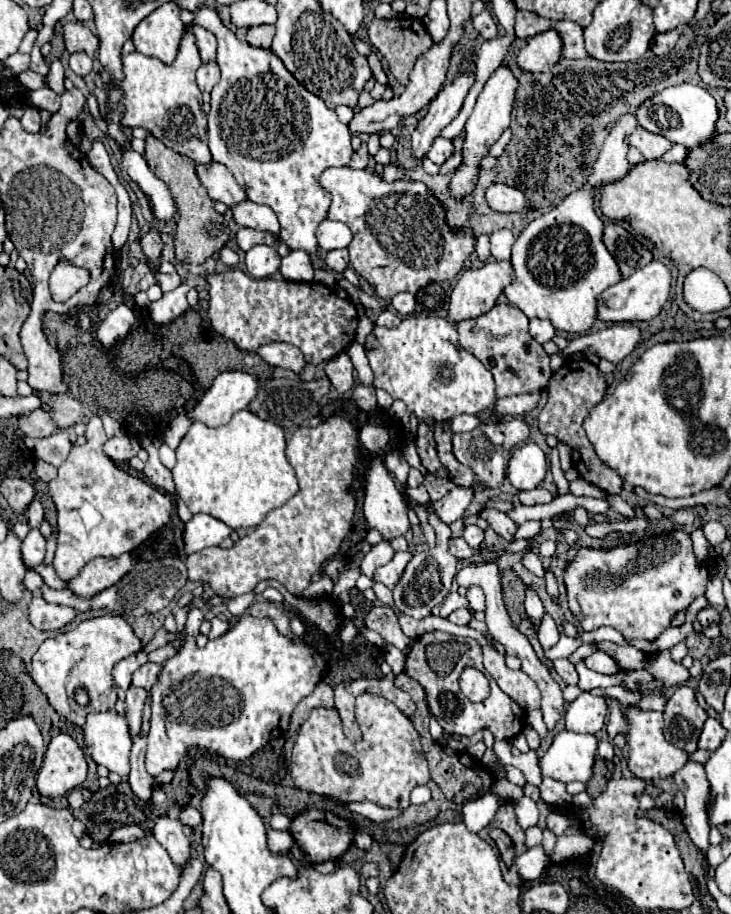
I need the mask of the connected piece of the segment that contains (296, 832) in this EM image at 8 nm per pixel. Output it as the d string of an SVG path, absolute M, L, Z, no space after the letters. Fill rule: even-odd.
M318 809L298 815L290 827L292 837L304 849L310 863L338 859L352 843L352 831L354 827L348 821ZM328 821L334 821L334 825Z

